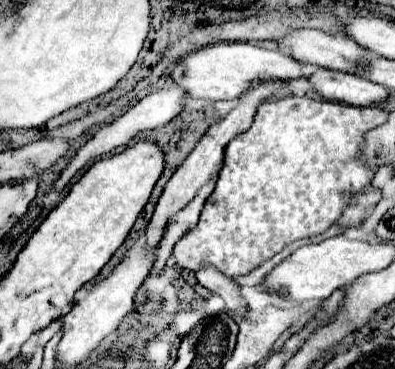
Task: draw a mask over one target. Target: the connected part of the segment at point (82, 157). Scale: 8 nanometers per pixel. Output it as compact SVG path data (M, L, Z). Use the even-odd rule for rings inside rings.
M174 86L174 88L170 88L170 90L158 90L158 92L152 92L152 94L148 94L146 98L142 98L136 106L132 106L132 108L130 108L124 116L120 116L118 120L100 126L98 132L96 132L86 144L82 144L82 146L78 148L78 152L70 158L70 162L66 164L66 168L62 170L60 178L54 182L54 186L50 188L48 194L52 194L52 192L62 192L62 190L66 188L66 184L70 182L70 178L72 178L80 168L84 168L90 160L94 160L94 158L98 158L98 156L104 156L104 154L116 150L118 146L126 146L138 132L146 132L146 130L152 130L152 128L158 128L158 126L164 126L166 122L170 122L176 114L182 112L182 108L184 108L184 102L182 102L182 100L184 100L184 90L178 88L178 86Z

